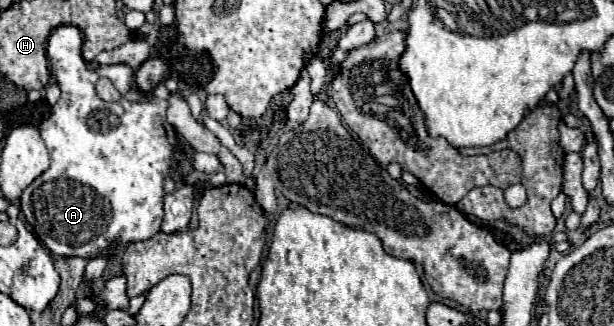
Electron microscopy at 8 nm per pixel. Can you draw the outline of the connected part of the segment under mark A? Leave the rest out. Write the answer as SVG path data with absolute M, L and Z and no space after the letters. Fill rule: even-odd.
M62 25L62 27L56 27L48 37L46 55L62 95L52 107L50 117L42 121L42 125L38 127L40 137L50 151L50 167L40 177L36 177L32 185L24 189L24 193L20 195L20 207L32 229L34 229L34 223L32 223L32 211L34 211L34 219L38 227L34 229L34 235L50 249L50 253L62 255L62 257L92 259L96 255L100 257L114 241L116 243L116 247L112 247L112 257L114 257L122 253L128 243L146 241L160 231L160 223L164 215L162 199L166 195L164 179L170 173L170 159L176 143L176 133L172 125L168 125L166 121L170 91L164 87L164 83L160 83L152 91L154 95L152 101L142 101L142 103L128 101L126 93L134 85L132 81L134 69L126 63L118 63L118 65L98 67L98 71L90 71L86 67L86 61L82 59L80 49L82 49L82 33L78 27ZM98 77L108 77L114 83L114 87L122 95L120 101L110 103L110 101L102 101L96 95L94 83Z

